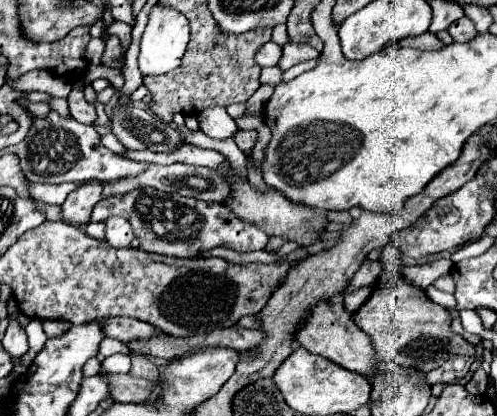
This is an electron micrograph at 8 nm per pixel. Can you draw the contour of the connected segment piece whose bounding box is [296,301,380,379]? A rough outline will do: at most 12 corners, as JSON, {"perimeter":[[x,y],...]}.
{"perimeter":[[324,301],[296,343],[374,379],[372,339],[338,301]]}

